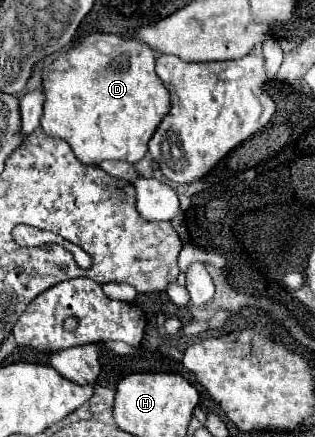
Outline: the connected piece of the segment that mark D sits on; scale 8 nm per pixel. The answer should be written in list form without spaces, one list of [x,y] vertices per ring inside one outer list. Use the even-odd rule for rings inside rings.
[[[91,32],[79,44],[69,48],[51,64],[41,70],[41,86],[45,94],[41,128],[53,138],[65,140],[77,160],[83,164],[97,166],[103,160],[125,160],[135,164],[147,152],[147,142],[153,136],[155,128],[169,110],[169,92],[163,88],[161,80],[155,74],[155,52],[133,38],[121,38],[117,34]],[[115,144],[113,150],[103,148]]]

